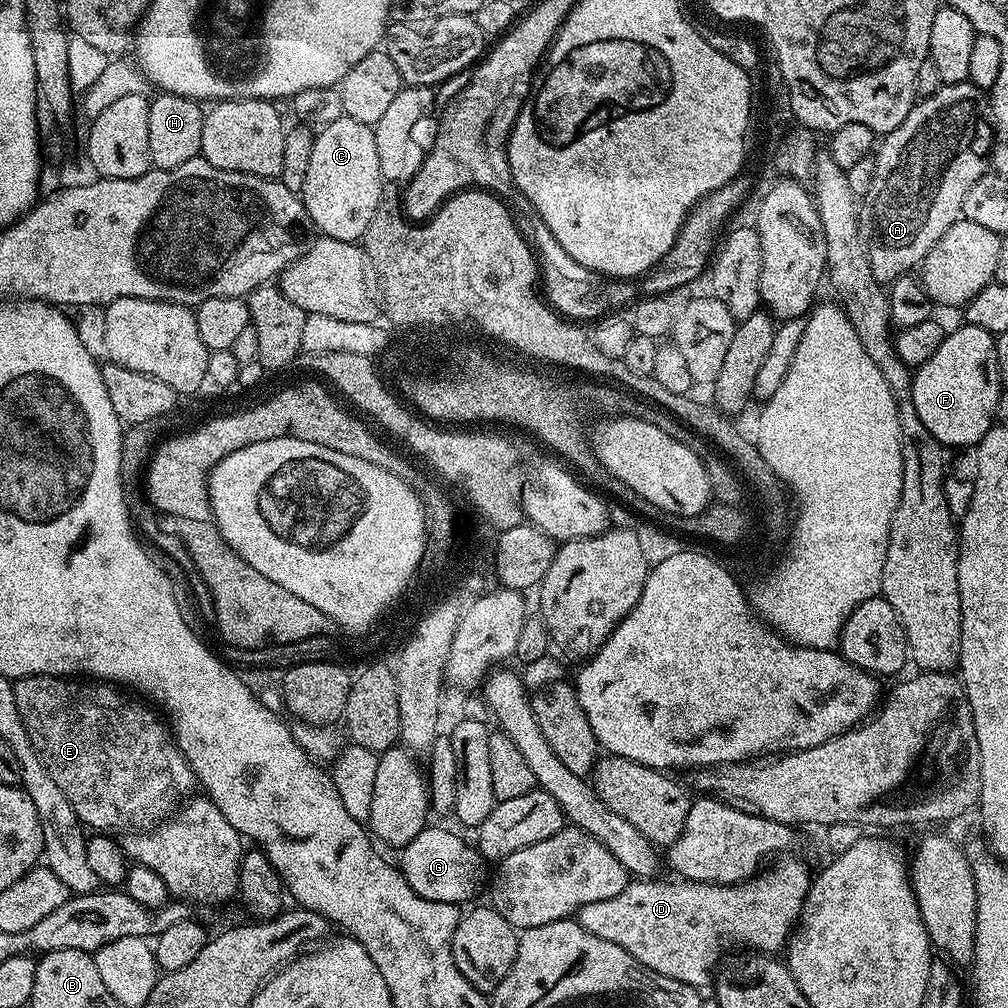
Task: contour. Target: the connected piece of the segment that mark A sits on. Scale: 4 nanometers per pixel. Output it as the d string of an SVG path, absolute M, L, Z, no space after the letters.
M970 82L940 84L937 89L925 100L924 97L917 99L903 122L879 141L874 156L874 182L870 182L870 190L862 197L858 208L861 241L869 258L870 270L876 281L885 286L911 273L936 245L938 238L961 219L970 186L988 172L994 133L985 89Z

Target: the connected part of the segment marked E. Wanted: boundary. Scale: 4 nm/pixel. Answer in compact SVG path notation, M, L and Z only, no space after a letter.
M23 676L21 680L13 683L13 690L18 706L18 714L21 715L21 720L25 723L26 734L30 736L30 742L33 743L34 750L41 756L50 777L58 784L59 789L66 794L66 798L70 800L70 805L74 808L74 814L77 815L81 824L89 829L92 827L92 830L99 830L104 834L127 834L131 831L151 830L161 820L165 819L181 801L191 797L197 791L196 774L191 765L188 764L188 760L182 754L182 750L176 744L176 741L172 739L169 725L161 719L157 709L149 706L143 699L133 698L131 695L128 695L129 697L123 696L120 693L123 691L119 687L107 682L85 682L80 678L65 678L63 676Z

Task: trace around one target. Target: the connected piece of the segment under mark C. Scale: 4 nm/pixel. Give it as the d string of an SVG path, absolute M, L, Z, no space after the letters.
M346 115L327 121L322 128L315 133L306 186L302 186L299 195L308 211L308 220L316 223L317 233L356 242L366 234L385 185L378 166L378 146L374 146L374 128Z

